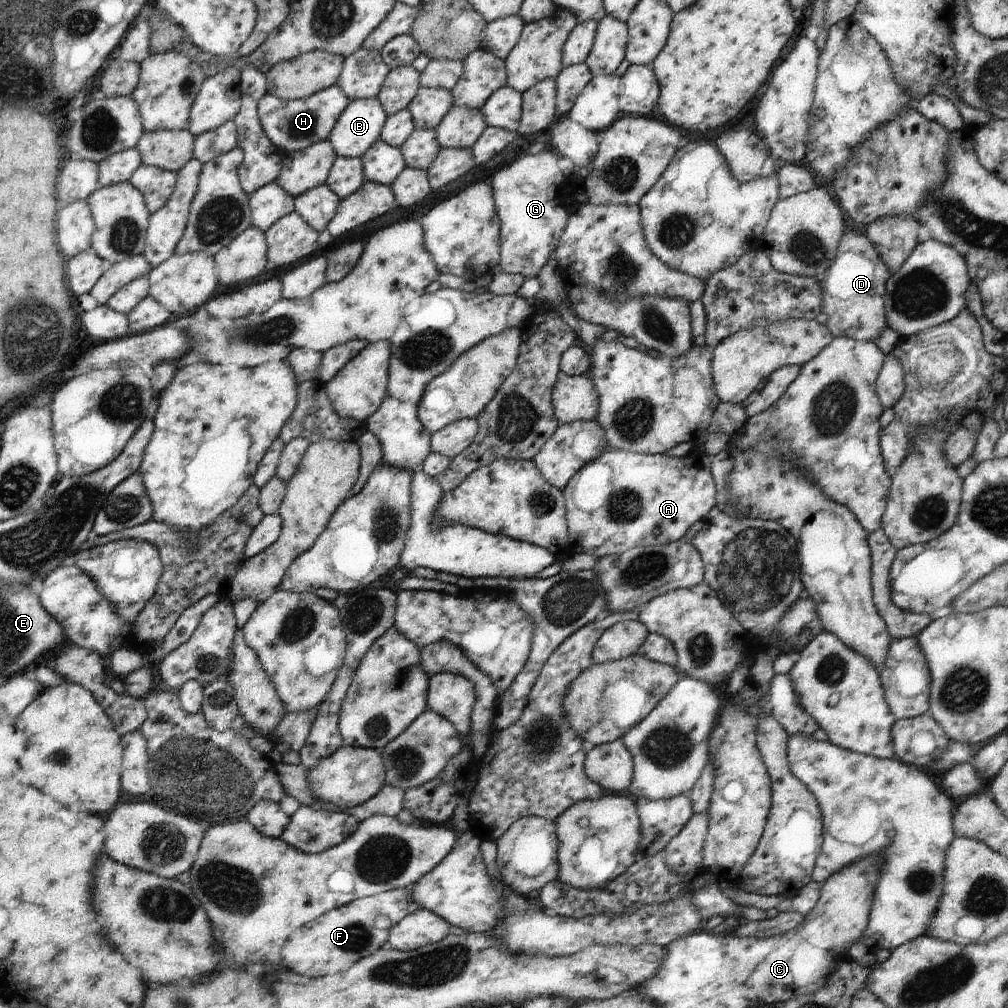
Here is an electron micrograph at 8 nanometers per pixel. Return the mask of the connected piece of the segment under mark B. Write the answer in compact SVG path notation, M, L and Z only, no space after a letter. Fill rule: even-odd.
M378 98L350 101L329 136L336 157L361 158L380 139L387 117Z

